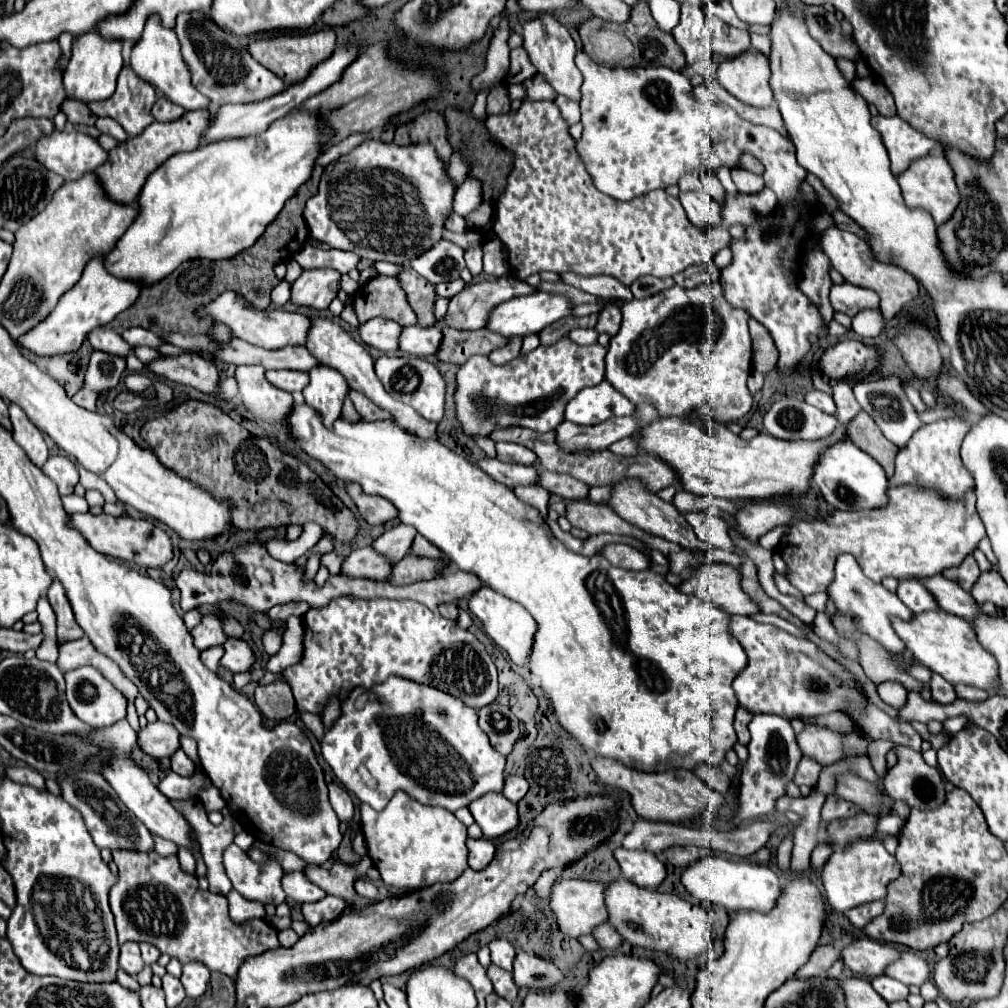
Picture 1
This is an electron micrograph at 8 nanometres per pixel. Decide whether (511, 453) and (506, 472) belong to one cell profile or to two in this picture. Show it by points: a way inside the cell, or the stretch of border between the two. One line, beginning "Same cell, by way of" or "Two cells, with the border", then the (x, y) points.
Two cells, with the border (497, 458), (506, 463), (536, 466)

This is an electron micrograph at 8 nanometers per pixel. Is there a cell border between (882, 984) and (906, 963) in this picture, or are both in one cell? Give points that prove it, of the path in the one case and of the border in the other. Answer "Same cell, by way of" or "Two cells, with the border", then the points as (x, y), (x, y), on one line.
Two cells, with the border (884, 974), (888, 974), (890, 977), (893, 977), (894, 979), (897, 979), (898, 981), (904, 983), (904, 985), (909, 986)

